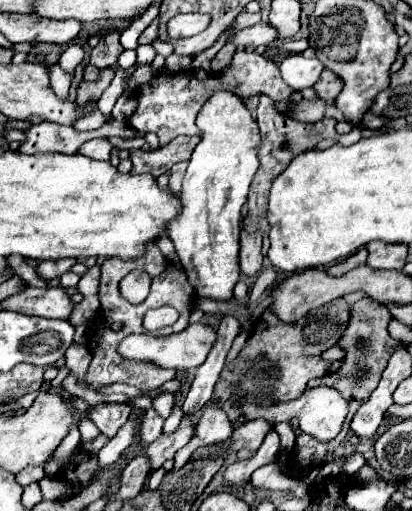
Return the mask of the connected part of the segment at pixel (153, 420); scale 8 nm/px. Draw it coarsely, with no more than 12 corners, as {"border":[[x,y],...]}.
{"border":[[152,407],[144,411],[142,445],[150,445],[162,433],[162,419]]}

